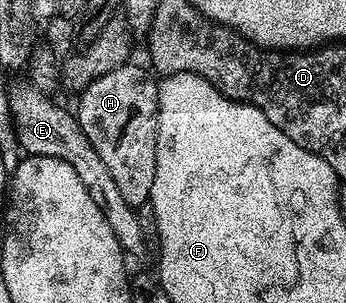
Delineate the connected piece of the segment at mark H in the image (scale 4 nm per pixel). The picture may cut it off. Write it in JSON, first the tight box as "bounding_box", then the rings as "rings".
{"bounding_box":[74,62,160,206],"rings":[[[136,62],[124,64],[121,68],[110,70],[110,74],[102,74],[90,86],[79,93],[80,100],[74,107],[74,115],[86,138],[93,144],[94,150],[102,158],[110,177],[118,186],[118,191],[126,203],[139,206],[151,201],[152,187],[156,177],[156,139],[158,138],[158,98],[160,90],[157,81],[152,81],[153,73],[147,67],[139,68]]]}

